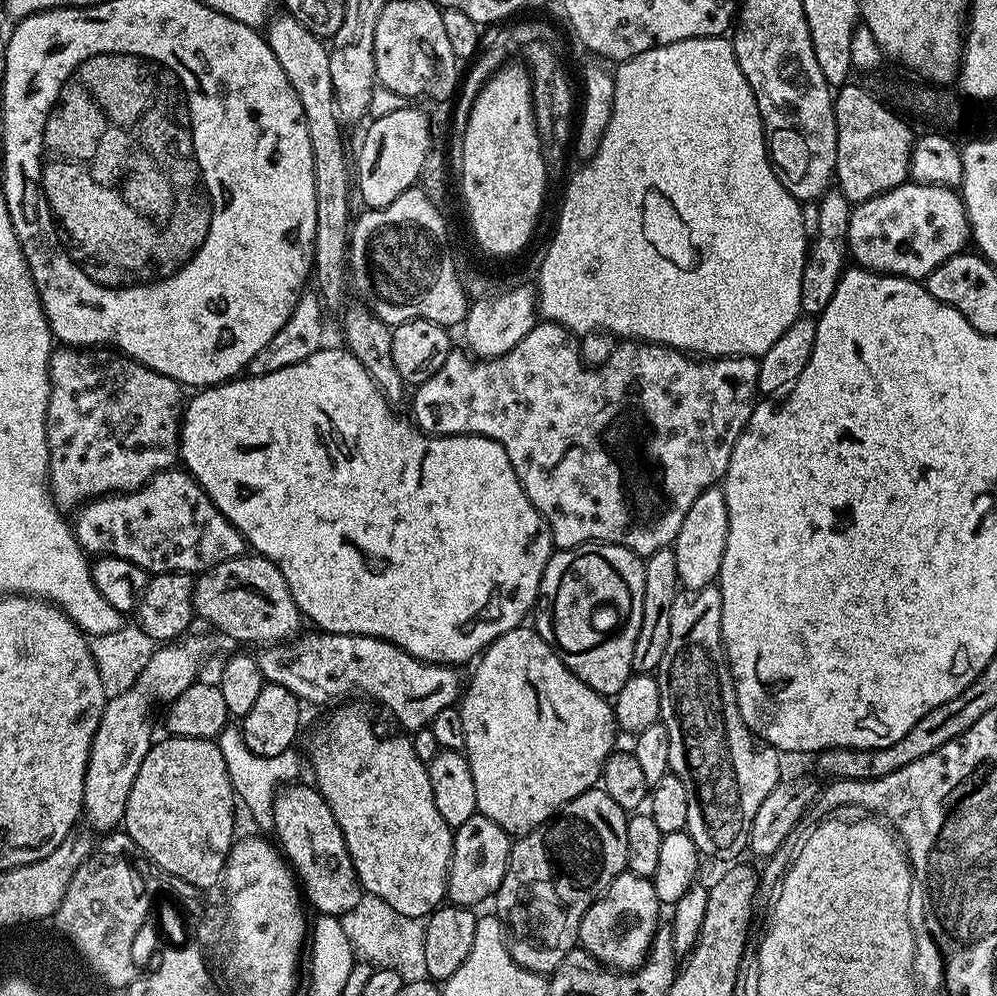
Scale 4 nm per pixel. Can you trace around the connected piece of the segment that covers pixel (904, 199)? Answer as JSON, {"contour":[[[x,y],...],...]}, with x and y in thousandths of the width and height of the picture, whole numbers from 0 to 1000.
{"contour":[[[912,183],[884,197],[858,206],[853,215],[851,251],[862,268],[885,277],[908,277],[926,282],[949,259],[957,259],[973,245],[967,198],[957,189]]]}

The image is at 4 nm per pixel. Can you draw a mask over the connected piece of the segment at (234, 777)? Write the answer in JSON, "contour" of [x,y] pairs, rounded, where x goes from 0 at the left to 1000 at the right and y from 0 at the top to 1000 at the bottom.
{"contour":[[[230,729],[221,734],[216,745],[223,753],[223,761],[227,764],[227,773],[231,777],[233,791],[237,795],[238,804],[249,810],[251,818],[257,822],[257,827],[266,833],[272,832],[275,801],[282,790],[296,784],[301,775],[301,759],[296,750],[283,753],[283,757],[275,757],[275,761],[267,761],[263,757],[255,757],[251,749],[247,749],[245,736],[240,730]]]}

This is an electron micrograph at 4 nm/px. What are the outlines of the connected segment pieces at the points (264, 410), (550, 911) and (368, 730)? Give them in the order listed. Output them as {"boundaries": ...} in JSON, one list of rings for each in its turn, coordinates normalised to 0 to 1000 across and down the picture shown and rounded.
{"boundaries":[[[[330,347],[321,348],[317,353],[311,355],[309,359],[296,363],[295,366],[287,367],[286,370],[264,376],[262,379],[253,379],[245,376],[240,380],[234,380],[224,386],[215,386],[198,394],[201,395],[194,402],[192,399],[185,407],[181,423],[180,465],[201,485],[203,492],[207,492],[207,496],[215,504],[215,508],[219,508],[221,515],[243,535],[248,549],[254,555],[265,558],[271,564],[275,564],[275,568],[279,568],[279,572],[283,572],[283,580],[287,580],[287,588],[291,588],[291,596],[295,600],[297,607],[301,609],[302,619],[309,621],[310,618],[317,626],[314,628],[320,634],[383,641],[387,645],[398,647],[400,651],[407,653],[407,657],[411,657],[428,667],[462,669],[461,667],[467,666],[469,662],[472,664],[474,661],[480,660],[485,652],[496,645],[504,637],[523,630],[527,626],[526,617],[529,614],[531,617],[535,613],[538,597],[542,595],[544,576],[548,572],[550,561],[555,556],[556,547],[554,537],[552,536],[552,528],[546,522],[546,517],[535,508],[532,500],[526,495],[526,490],[522,487],[520,476],[516,476],[516,468],[512,464],[512,460],[508,460],[508,452],[499,444],[495,444],[486,438],[475,438],[472,436],[463,438],[431,438],[428,434],[422,434],[412,421],[406,420],[404,422],[403,419],[396,418],[393,415],[394,407],[381,395],[381,389],[367,376],[367,369],[363,367],[363,363],[359,363],[359,359],[355,359],[353,353],[341,347],[338,347],[338,349],[330,349]]],[[[599,789],[588,793],[584,797],[580,797],[580,801],[576,801],[572,805],[568,805],[562,811],[559,818],[555,819],[546,827],[541,827],[536,833],[532,833],[528,838],[521,840],[515,846],[514,854],[510,856],[510,868],[508,869],[508,878],[502,887],[502,893],[498,894],[495,907],[497,907],[496,915],[499,917],[509,939],[512,941],[512,951],[516,966],[520,966],[526,972],[532,973],[534,976],[543,978],[552,978],[560,970],[560,966],[564,966],[564,962],[568,962],[568,958],[572,958],[574,952],[579,951],[582,943],[582,927],[588,918],[591,910],[597,906],[599,902],[606,899],[606,895],[614,888],[616,881],[622,879],[630,869],[628,861],[628,829],[630,828],[630,819],[624,809],[620,809],[620,805],[616,805],[616,801],[612,801],[612,797],[608,797],[605,790]]],[[[349,705],[338,710],[336,712],[338,715],[313,739],[313,775],[317,778],[315,789],[320,793],[322,801],[327,805],[327,809],[331,809],[331,817],[335,817],[335,825],[339,825],[343,837],[347,841],[347,849],[351,853],[351,861],[355,865],[355,873],[361,883],[362,893],[368,899],[383,902],[383,906],[395,910],[395,914],[399,914],[399,918],[407,918],[416,924],[428,922],[446,907],[449,898],[449,867],[453,863],[455,832],[449,828],[447,821],[443,821],[443,817],[439,817],[439,809],[435,809],[435,793],[431,793],[429,768],[426,764],[421,763],[415,755],[412,742],[408,738],[405,738],[406,740],[380,739],[373,732],[372,725],[361,716],[360,709],[353,706]]]]}

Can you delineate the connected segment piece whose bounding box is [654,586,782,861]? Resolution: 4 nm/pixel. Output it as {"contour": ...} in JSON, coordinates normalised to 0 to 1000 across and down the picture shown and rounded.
{"contour":[[[721,589],[699,590],[687,598],[690,598],[687,602],[686,599],[679,600],[676,612],[672,612],[672,645],[668,645],[668,657],[664,657],[664,665],[656,676],[662,694],[661,726],[668,729],[672,749],[670,774],[684,781],[684,789],[688,789],[688,834],[698,846],[699,856],[706,858],[707,855],[718,863],[737,864],[737,859],[749,852],[752,829],[756,817],[760,817],[760,809],[764,809],[768,797],[783,786],[784,759],[777,751],[761,743],[742,720],[738,690],[734,688],[734,675],[726,658]]]}

